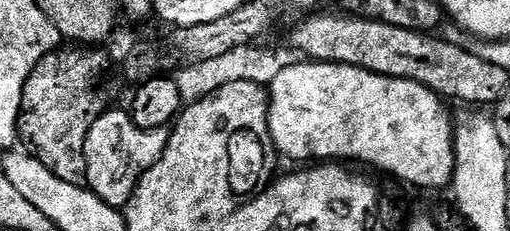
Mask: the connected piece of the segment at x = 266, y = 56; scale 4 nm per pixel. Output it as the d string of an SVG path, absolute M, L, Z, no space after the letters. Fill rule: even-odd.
M253 44L234 48L233 51L226 52L223 56L215 57L214 60L204 60L202 62L187 63L180 71L173 75L178 92L182 95L185 104L191 104L212 95L218 88L225 87L226 84L250 82L259 86L267 87L272 84L275 77L285 68L292 68L295 64L306 62L305 54L291 46L285 46L274 50L272 48L262 48L263 46Z

